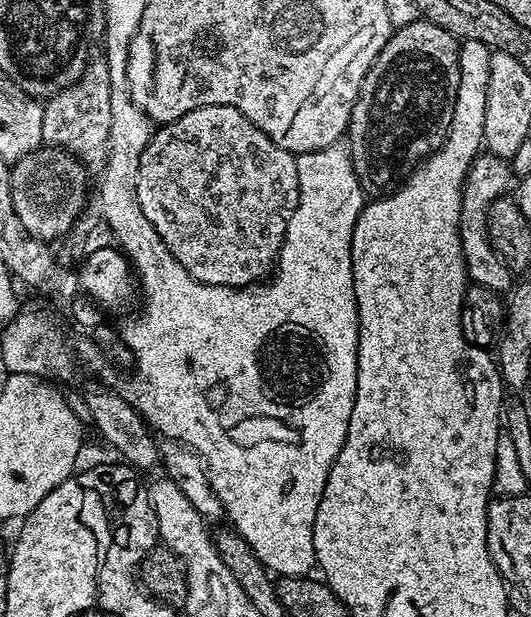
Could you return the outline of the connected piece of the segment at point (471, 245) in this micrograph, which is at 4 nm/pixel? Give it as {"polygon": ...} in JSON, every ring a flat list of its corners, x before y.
{"polygon":[[487,151,481,152,472,160,472,165,468,169,460,204,460,238,468,280,471,284,481,285,501,295,507,294,513,288,514,274,511,267,502,259,502,255,498,255,498,251,494,251,490,243,488,216,492,204,509,192,508,180,511,179,512,173,508,166,510,165,507,160]]}

